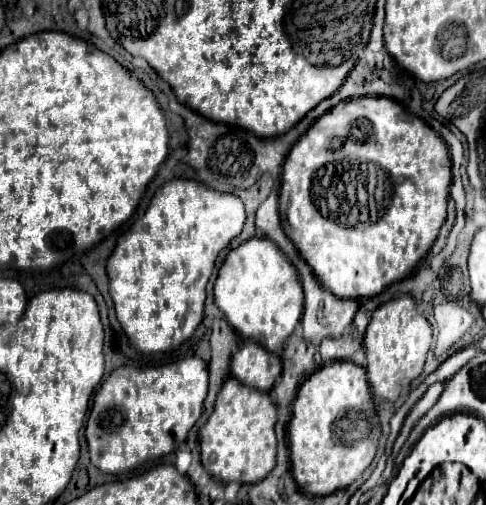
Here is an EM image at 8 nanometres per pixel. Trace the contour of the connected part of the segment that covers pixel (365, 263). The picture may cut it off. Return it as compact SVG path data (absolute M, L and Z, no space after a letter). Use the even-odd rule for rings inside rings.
M357 97L343 101L321 115L293 145L281 175L279 217L285 235L293 241L315 277L341 299L369 299L393 281L413 273L417 263L435 243L445 221L451 157L445 141L417 115L389 97ZM367 161L377 169L379 209L385 213L371 225L345 227L325 215L313 203L313 173L327 163Z

